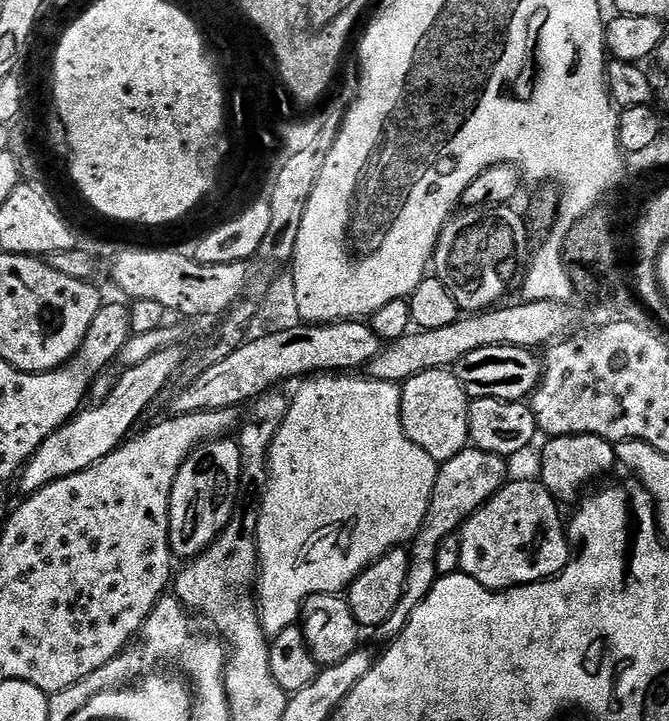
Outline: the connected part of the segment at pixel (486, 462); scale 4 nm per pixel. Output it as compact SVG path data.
M469 446L463 448L454 458L445 460L439 465L434 482L434 494L430 498L426 518L410 541L409 574L404 593L394 612L378 628L378 634L384 642L391 642L400 635L400 631L410 622L412 612L418 610L426 594L430 594L430 590L436 584L440 576L438 546L442 546L446 538L457 535L465 522L504 487L509 479L508 464L509 461L505 457Z

